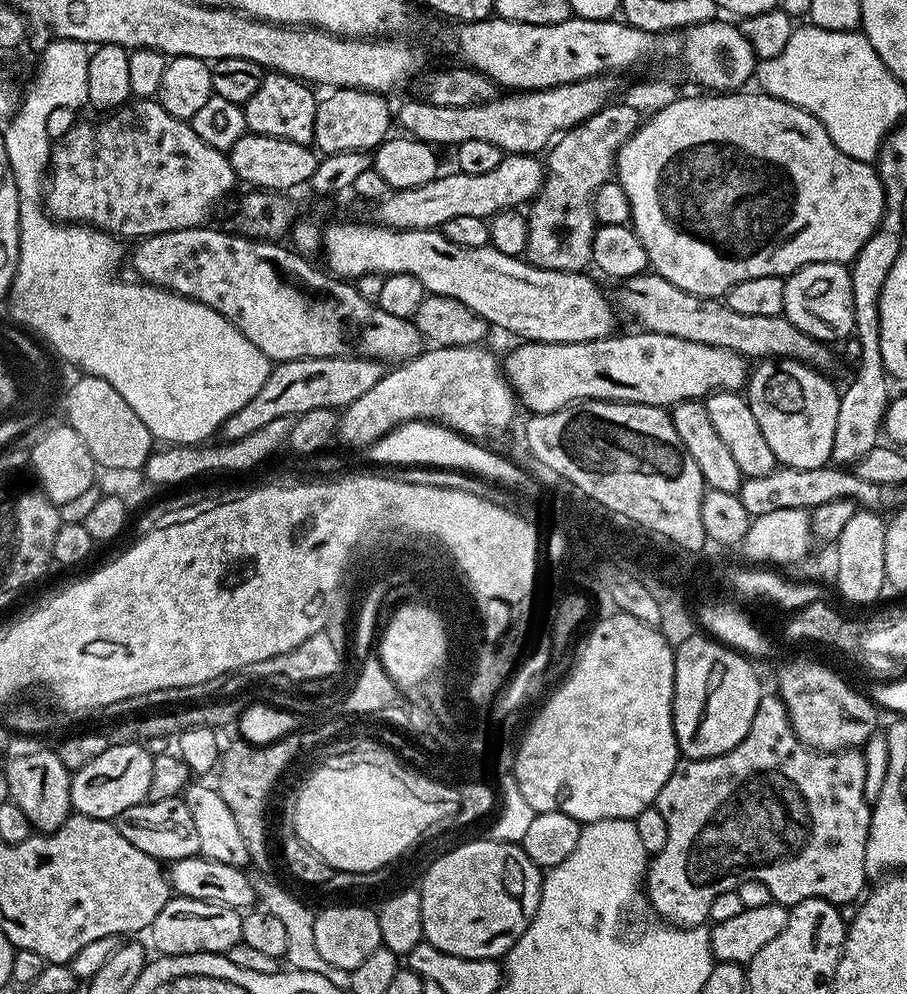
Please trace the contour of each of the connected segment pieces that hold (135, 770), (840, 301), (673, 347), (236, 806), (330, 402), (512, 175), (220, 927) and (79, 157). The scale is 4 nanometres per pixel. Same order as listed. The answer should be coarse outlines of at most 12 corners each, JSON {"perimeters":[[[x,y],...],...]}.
{"perimeters":[[[113,744],[72,773],[72,812],[115,821],[147,801],[152,755]],[[845,265],[802,266],[784,282],[782,313],[821,342],[853,335]],[[635,330],[517,343],[529,413],[582,400],[671,409],[747,385],[734,350]],[[233,742],[218,791],[253,869],[268,868],[268,808],[288,748]],[[365,356],[277,363],[222,429],[245,438],[274,418],[343,410],[386,368]],[[508,154],[487,174],[452,170],[389,191],[379,223],[440,230],[535,200],[546,168]],[[177,894],[146,929],[160,956],[227,954],[237,909]],[[156,98],[52,145],[46,211],[117,238],[209,223],[238,184]]]}

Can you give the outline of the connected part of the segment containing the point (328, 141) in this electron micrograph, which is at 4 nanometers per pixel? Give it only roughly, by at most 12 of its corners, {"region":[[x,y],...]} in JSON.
{"region":[[333,88],[316,105],[324,156],[369,153],[389,139],[387,95]]}

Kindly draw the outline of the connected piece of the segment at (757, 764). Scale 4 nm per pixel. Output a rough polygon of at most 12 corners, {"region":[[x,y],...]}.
{"region":[[779,695],[658,794],[646,900],[694,928],[865,891],[864,752],[815,752]]}

